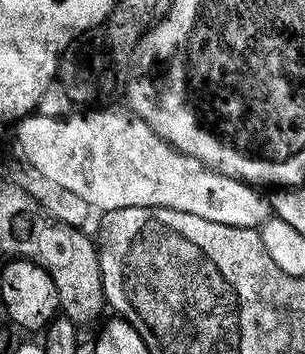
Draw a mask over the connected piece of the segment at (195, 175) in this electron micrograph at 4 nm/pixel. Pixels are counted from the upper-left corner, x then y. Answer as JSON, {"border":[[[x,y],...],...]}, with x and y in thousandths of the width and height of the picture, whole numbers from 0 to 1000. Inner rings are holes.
{"border":[[[292,316],[282,328],[226,328],[216,339],[184,339],[174,328],[121,325],[98,322],[52,353],[72,435],[151,506],[259,551],[292,576],[295,590],[318,596],[321,588],[321,602],[341,605],[416,582],[495,582],[593,593],[692,627],[826,647],[852,641],[885,602],[879,568],[852,559],[830,534],[839,528],[761,497],[738,497],[662,452],[597,429],[521,373],[515,379],[462,328],[433,328],[423,316]]]}

